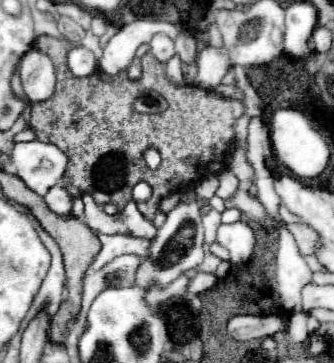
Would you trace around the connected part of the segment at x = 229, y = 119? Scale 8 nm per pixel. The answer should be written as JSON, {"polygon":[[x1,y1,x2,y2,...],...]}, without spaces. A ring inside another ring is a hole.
{"polygon":[[42,35,36,39,36,49,54,61,56,91,48,101,32,105,30,127,40,141,52,143,68,153,72,195,88,191,98,203,114,203,118,209,124,209,126,203,132,201,132,187,144,179,154,189,154,195,138,203,138,211,152,221,158,203,166,195,194,187,194,183,208,173,206,167,210,163,228,163,236,137,234,123,244,115,240,101,222,99,196,85,174,85,166,79,166,65,150,53,142,57,142,77,132,81,126,77,126,71,114,77,102,71,82,79,72,77,66,65,66,53,70,51,66,39],[150,91,160,93,168,101,164,113,144,115,134,109,134,101],[150,147,158,149,162,157,158,169,150,169,142,159],[192,157,198,159,198,165,190,163]]}

